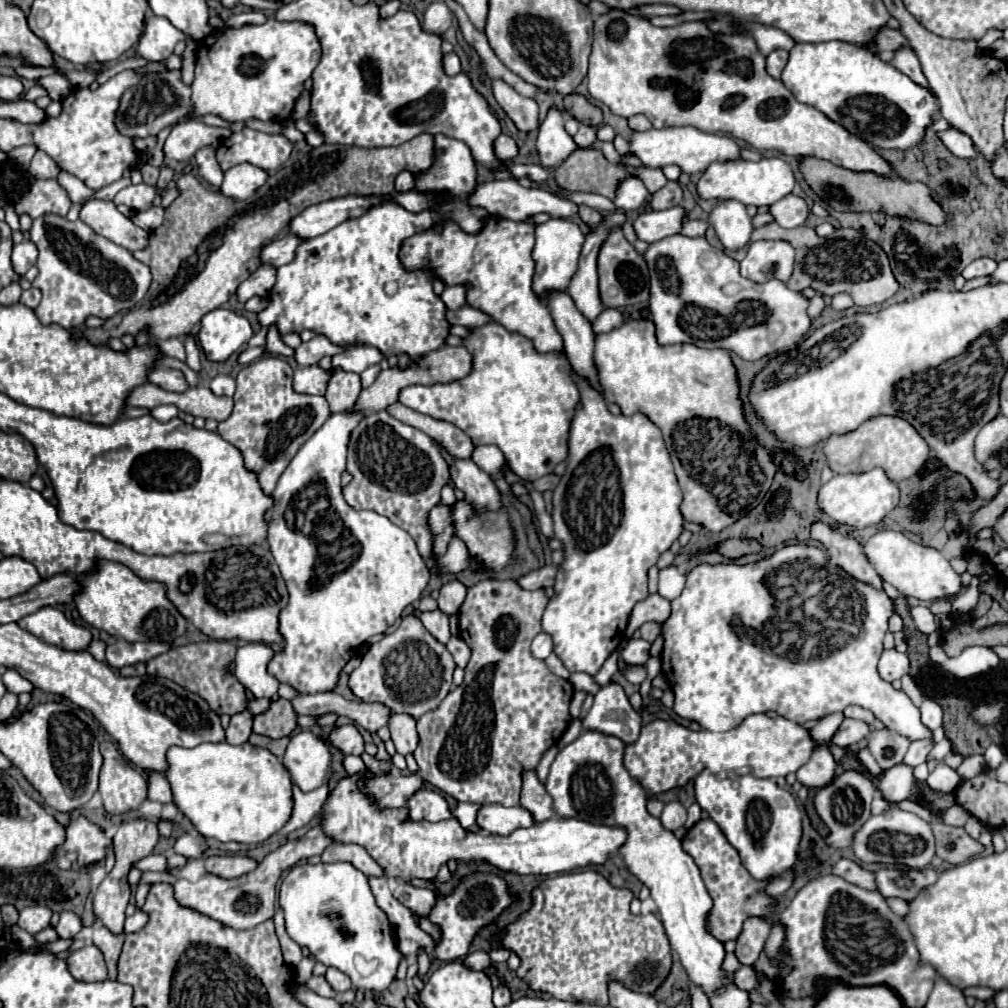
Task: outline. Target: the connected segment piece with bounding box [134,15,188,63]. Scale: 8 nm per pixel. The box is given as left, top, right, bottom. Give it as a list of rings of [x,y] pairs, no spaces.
[[[148,15],[146,29],[136,45],[134,55],[142,57],[146,61],[164,63],[172,53],[178,41],[186,41],[188,35],[176,29],[166,17]]]

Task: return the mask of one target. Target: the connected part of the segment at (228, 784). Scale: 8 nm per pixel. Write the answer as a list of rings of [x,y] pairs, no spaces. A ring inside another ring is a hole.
[[[202,743],[198,747],[170,747],[166,753],[168,769],[164,771],[166,781],[172,787],[174,805],[192,821],[194,829],[220,843],[262,843],[270,835],[278,833],[282,825],[292,815],[292,779],[284,765],[262,747],[252,747],[250,743],[228,745],[228,743]]]

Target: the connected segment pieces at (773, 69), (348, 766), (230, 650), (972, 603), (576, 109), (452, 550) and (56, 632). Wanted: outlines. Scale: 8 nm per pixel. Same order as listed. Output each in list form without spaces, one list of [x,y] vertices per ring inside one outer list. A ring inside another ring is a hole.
[[[778,49],[778,51],[772,51],[770,55],[768,55],[768,65],[766,65],[766,69],[768,69],[768,73],[774,77],[774,79],[780,79],[780,75],[782,75],[782,61],[788,61],[788,51],[784,51],[784,49]]]
[[[346,755],[344,759],[342,759],[342,765],[344,765],[344,769],[352,775],[352,773],[364,773],[364,769],[366,769],[366,765],[364,765],[364,761],[360,759],[360,757],[356,757],[356,755]]]
[[[202,641],[184,647],[174,647],[168,653],[148,661],[148,675],[166,677],[178,683],[180,687],[196,693],[218,715],[234,715],[242,713],[242,685],[236,681],[232,673],[228,673],[234,655],[236,655],[236,645],[232,641]]]
[[[986,574],[981,575],[980,579],[974,577],[972,583],[970,583],[970,587],[968,587],[968,591],[964,591],[962,595],[956,597],[956,601],[954,601],[954,605],[952,605],[952,613],[954,613],[954,615],[960,615],[960,613],[966,613],[966,611],[972,611],[972,609],[976,607],[978,595],[980,595],[980,591],[978,591],[978,583],[988,579],[990,579],[990,576]]]
[[[566,95],[564,97],[564,109],[574,117],[578,119],[580,123],[586,123],[586,125],[600,125],[602,123],[602,111],[598,107],[594,107],[586,97],[582,95]]]
[[[452,537],[446,553],[436,561],[438,575],[458,575],[472,565],[472,557],[462,539]]]
[[[42,607],[34,615],[26,615],[26,619],[20,619],[18,625],[38,639],[64,651],[86,651],[92,643],[92,635],[86,627],[74,625],[64,617],[62,611],[54,607]]]

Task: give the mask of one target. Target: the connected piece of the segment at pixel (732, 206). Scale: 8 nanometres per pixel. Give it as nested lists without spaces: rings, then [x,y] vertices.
[[[734,199],[720,201],[710,213],[710,225],[714,227],[722,245],[730,251],[744,247],[752,233],[752,219],[746,213],[746,207]]]

